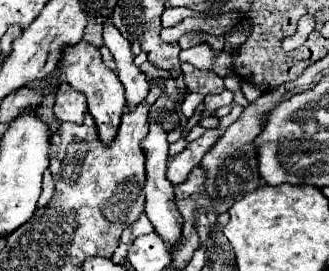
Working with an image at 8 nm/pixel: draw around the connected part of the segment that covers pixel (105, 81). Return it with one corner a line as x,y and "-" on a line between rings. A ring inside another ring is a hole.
79,42
77,48
65,48
63,52
63,60
59,64
65,80
81,94
85,94
87,98
87,106
89,106
89,114
95,120
97,132
99,132
99,140
109,146
119,130
121,124
121,116
125,112
125,90
121,88
121,82
117,80
117,76
103,64
101,54
95,46
89,46
85,42

